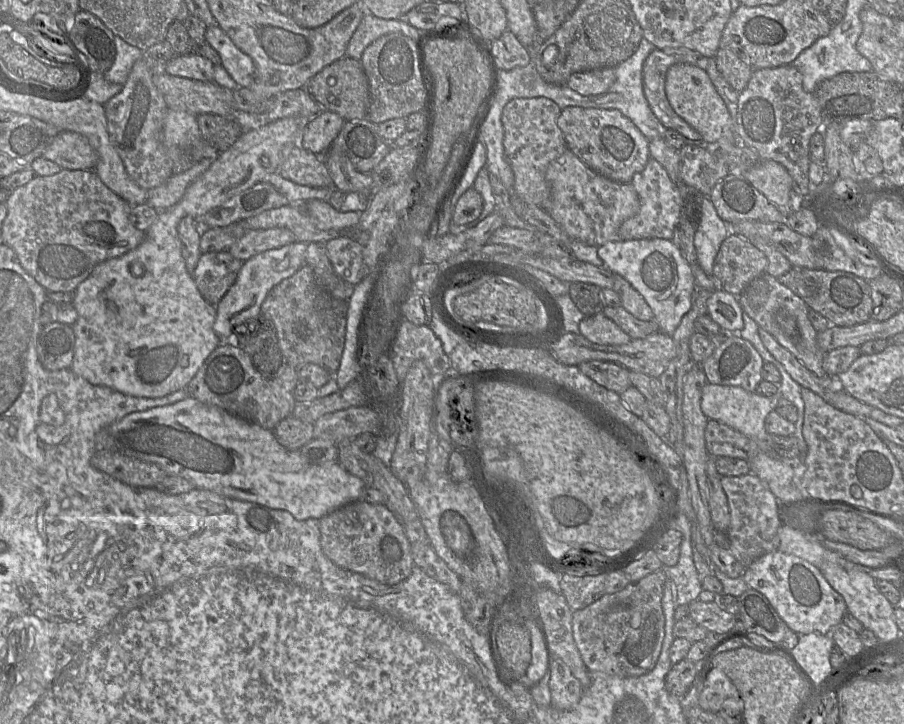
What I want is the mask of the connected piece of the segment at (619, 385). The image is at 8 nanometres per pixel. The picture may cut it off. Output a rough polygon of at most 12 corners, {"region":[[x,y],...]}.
{"region":[[592,360],[578,368],[619,395],[632,386],[630,371]]}

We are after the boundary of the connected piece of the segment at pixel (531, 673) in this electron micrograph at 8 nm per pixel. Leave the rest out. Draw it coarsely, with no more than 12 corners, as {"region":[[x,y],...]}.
{"region":[[536,617],[526,620],[532,658],[517,682],[530,689],[549,669],[550,655]]}

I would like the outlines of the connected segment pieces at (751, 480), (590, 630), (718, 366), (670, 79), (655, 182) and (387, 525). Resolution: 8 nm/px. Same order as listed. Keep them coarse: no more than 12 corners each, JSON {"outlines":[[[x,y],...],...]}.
{"outlines":[[[753,473],[722,476],[729,551],[778,550],[779,501]],[[661,569],[573,612],[590,672],[649,673],[665,635]],[[729,333],[699,364],[707,383],[755,392],[763,359]],[[672,65],[665,92],[704,142],[736,138],[703,69]],[[650,158],[630,184],[640,208],[620,239],[670,239],[679,184]],[[359,500],[320,519],[337,566],[386,585],[415,566],[384,504]]]}

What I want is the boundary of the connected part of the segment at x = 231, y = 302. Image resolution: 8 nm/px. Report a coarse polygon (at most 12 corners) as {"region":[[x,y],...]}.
{"region":[[307,242],[243,262],[216,306],[221,343],[258,320],[268,293],[305,263]]}

